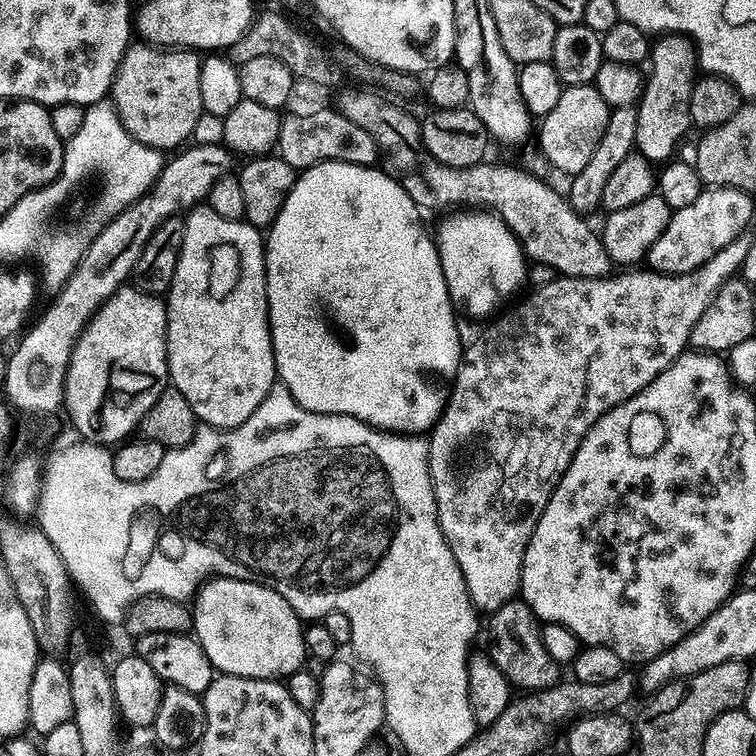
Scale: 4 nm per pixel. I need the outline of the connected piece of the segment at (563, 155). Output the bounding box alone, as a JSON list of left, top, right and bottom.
[539,84,608,174]

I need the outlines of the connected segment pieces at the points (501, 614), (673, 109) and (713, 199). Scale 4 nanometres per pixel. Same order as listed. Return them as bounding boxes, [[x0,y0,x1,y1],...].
[[486,598,562,690],[635,34,698,162],[646,188,753,276]]

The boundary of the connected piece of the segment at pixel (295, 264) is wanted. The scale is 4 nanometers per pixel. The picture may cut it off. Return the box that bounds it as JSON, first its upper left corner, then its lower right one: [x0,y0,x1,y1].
[264,160,462,434]

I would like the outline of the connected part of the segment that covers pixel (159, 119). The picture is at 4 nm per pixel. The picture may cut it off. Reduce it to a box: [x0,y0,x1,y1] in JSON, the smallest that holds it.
[110,42,205,150]

